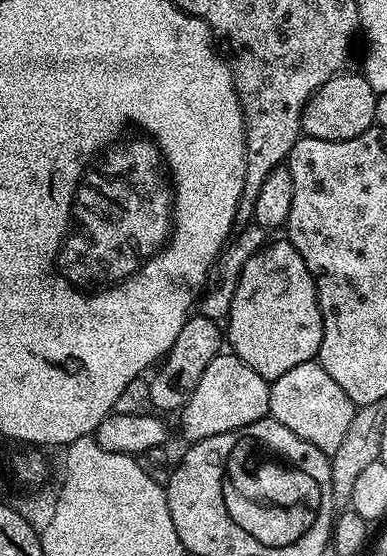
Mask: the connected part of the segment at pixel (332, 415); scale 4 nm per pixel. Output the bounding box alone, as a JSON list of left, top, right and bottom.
[269,360,356,455]

